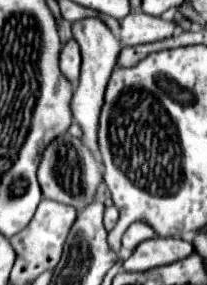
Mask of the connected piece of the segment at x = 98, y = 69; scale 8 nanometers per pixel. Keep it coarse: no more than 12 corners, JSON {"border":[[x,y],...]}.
{"border":[[99,18],[73,24],[81,80],[71,112],[99,158],[97,124],[119,40]]}

